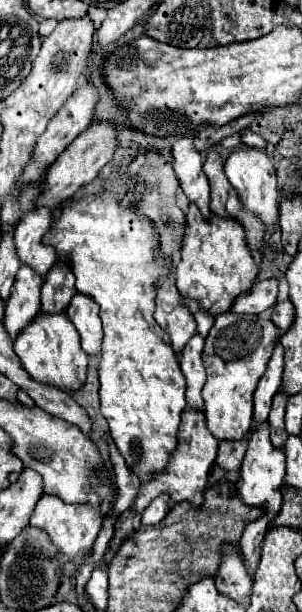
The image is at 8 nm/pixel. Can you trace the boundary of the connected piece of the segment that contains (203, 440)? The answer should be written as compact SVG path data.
M186 407L182 413L182 423L180 423L180 431L178 431L178 449L172 453L172 459L166 467L166 475L160 473L152 481L144 481L140 485L140 493L134 503L136 513L142 513L142 509L160 493L168 493L174 503L190 501L194 505L200 505L202 491L208 483L206 481L208 471L216 461L216 449L218 449L218 439L212 437L212 433L208 433L204 413L198 409L192 409L192 407Z

